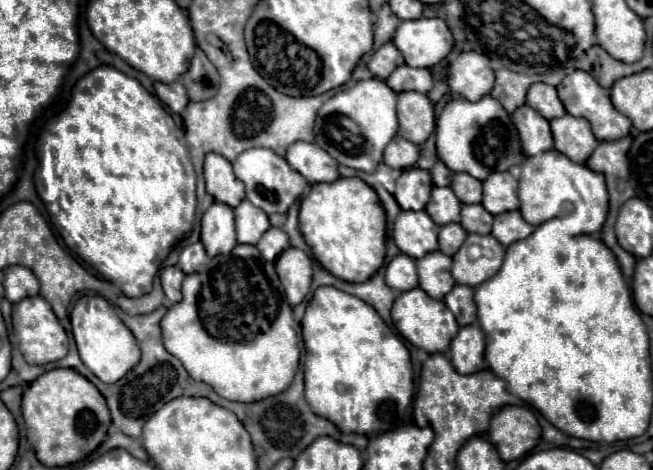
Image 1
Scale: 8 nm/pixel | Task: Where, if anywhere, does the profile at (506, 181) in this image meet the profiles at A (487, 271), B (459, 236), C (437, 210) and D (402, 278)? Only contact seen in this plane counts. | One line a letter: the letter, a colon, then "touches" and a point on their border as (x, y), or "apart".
A: apart
B: apart
C: apart
D: apart

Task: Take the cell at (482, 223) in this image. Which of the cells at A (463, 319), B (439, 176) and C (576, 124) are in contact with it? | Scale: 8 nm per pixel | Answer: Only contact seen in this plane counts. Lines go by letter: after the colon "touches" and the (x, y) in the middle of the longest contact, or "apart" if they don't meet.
A: apart
B: apart
C: apart

